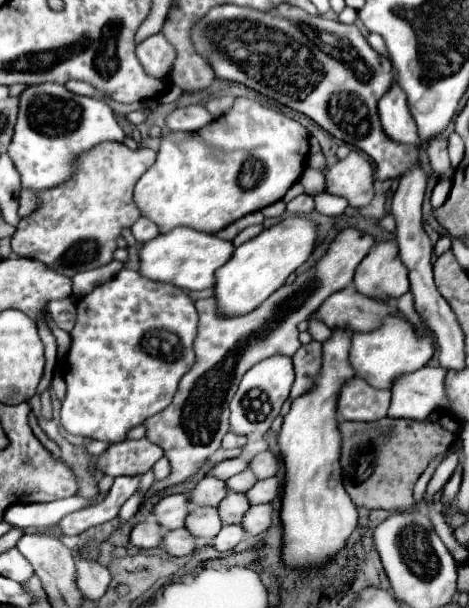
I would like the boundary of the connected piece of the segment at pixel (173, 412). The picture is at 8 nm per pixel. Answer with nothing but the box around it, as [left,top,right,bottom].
[141,229,373,505]

